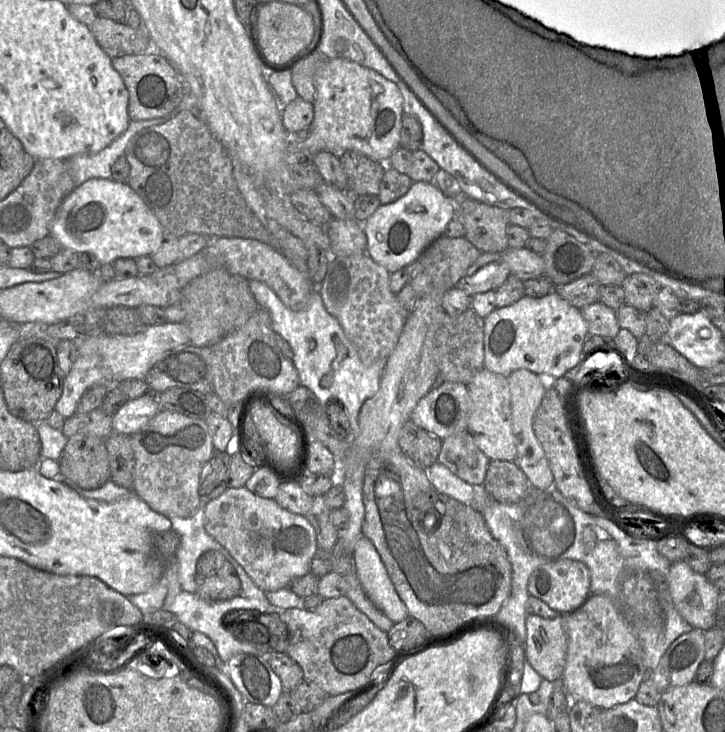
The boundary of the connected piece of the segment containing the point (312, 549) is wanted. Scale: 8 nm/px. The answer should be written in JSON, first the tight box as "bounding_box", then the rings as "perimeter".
{"bounding_box":[204,486,317,592],"perimeter":[[[245,486],[227,488],[205,507],[204,527],[218,543],[228,550],[246,571],[258,588],[264,592],[277,591],[310,572],[310,564],[316,551],[317,534],[307,516],[294,514],[282,508],[275,499],[259,497]]]}

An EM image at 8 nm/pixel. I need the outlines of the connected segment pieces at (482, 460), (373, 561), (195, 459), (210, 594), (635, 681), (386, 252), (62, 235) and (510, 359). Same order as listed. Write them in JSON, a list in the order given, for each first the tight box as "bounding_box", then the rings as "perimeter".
[{"bounding_box":[438,431,490,485],"perimeter":[[[465,431],[442,440],[438,461],[471,485],[483,485],[490,459]]]},{"bounding_box":[352,538,409,623],"perimeter":[[[360,538],[352,553],[355,572],[370,601],[394,623],[409,616],[373,543]]]},{"bounding_box":[131,410,214,516],"perimeter":[[[160,410],[144,427],[131,435],[131,445],[135,459],[132,486],[135,494],[152,510],[165,516],[192,516],[199,506],[199,485],[204,468],[214,451],[212,436],[205,421]]]},{"bounding_box":[195,550,241,602],"perimeter":[[[216,550],[205,551],[197,560],[195,593],[207,602],[239,596],[241,581],[225,556]]]},{"bounding_box":[562,594,648,709],"perimeter":[[[591,594],[576,611],[564,614],[568,650],[562,685],[571,701],[581,700],[602,709],[611,709],[635,698],[641,682],[648,677],[643,649],[635,635],[607,595]]]},{"bounding_box":[362,182,456,273],"perimeter":[[[413,182],[407,193],[390,204],[381,204],[362,223],[367,237],[367,254],[389,273],[417,260],[424,249],[443,236],[444,230],[456,214],[456,202],[447,197],[434,182]]]},{"bounding_box":[49,178,164,265],"perimeter":[[[91,178],[75,187],[62,201],[51,222],[49,234],[63,249],[89,253],[101,265],[119,258],[151,256],[160,247],[164,230],[128,183]]]},{"bounding_box":[484,290,588,378],"perimeter":[[[555,290],[539,298],[525,295],[512,305],[496,308],[484,318],[484,367],[505,377],[515,370],[527,369],[535,374],[560,378],[578,365],[577,371],[582,367],[583,346],[588,333],[581,309],[571,305]]]}]

